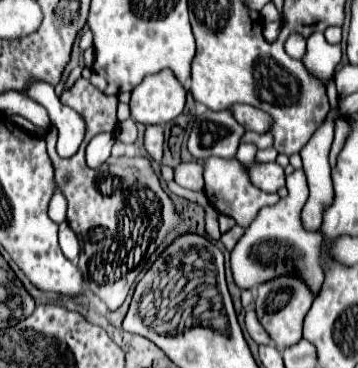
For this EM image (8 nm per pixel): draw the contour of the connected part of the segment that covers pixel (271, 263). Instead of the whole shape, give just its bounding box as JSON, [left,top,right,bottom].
[231,171,325,295]

